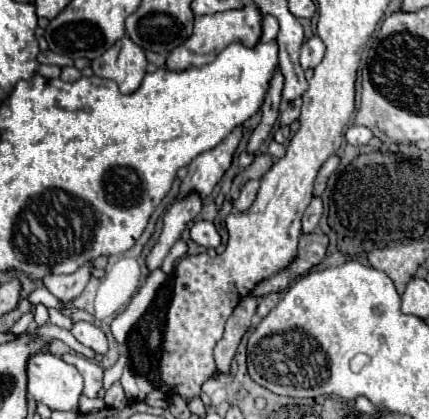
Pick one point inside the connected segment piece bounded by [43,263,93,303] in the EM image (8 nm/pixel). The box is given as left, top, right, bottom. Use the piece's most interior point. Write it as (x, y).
(66, 287)

